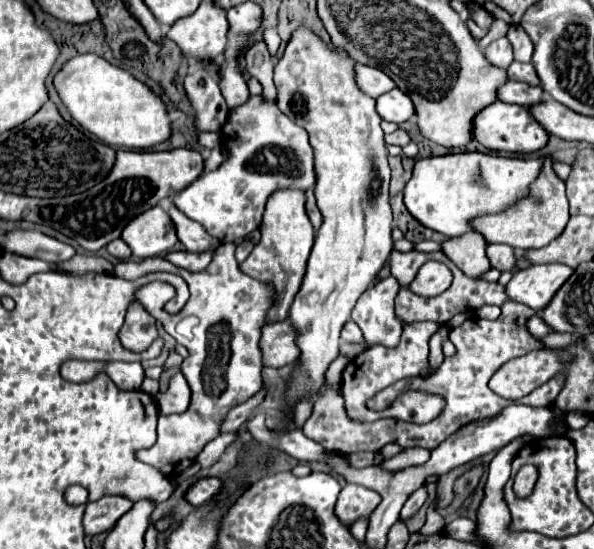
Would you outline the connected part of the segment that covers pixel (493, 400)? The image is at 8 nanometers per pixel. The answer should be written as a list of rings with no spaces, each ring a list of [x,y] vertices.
[[[509,302],[501,308],[501,316],[497,320],[469,318],[461,326],[451,330],[449,340],[455,344],[457,350],[453,356],[445,358],[445,364],[441,368],[437,368],[434,371],[435,374],[428,378],[428,392],[445,396],[445,410],[435,420],[431,420],[427,424],[411,424],[411,422],[401,422],[395,418],[385,418],[385,420],[377,420],[371,424],[347,420],[345,406],[341,400],[341,386],[337,384],[335,388],[327,390],[323,396],[319,396],[315,400],[313,414],[305,422],[303,434],[307,438],[315,440],[317,444],[321,444],[323,448],[333,450],[337,454],[351,454],[351,452],[361,452],[361,450],[379,452],[389,442],[395,442],[405,448],[421,446],[421,448],[433,450],[439,446],[439,442],[443,442],[453,432],[457,432],[457,428],[469,424],[469,420],[481,420],[481,418],[495,416],[509,404],[553,406],[553,400],[557,398],[557,394],[561,390],[563,376],[555,376],[553,380],[535,388],[531,394],[523,396],[521,400],[505,400],[487,386],[487,382],[495,374],[495,370],[501,368],[507,360],[513,360],[517,356],[523,356],[525,352],[541,348],[541,342],[537,338],[533,338],[525,328],[525,322],[529,316],[533,316],[531,308],[525,308],[523,304],[517,304],[517,302]]]

